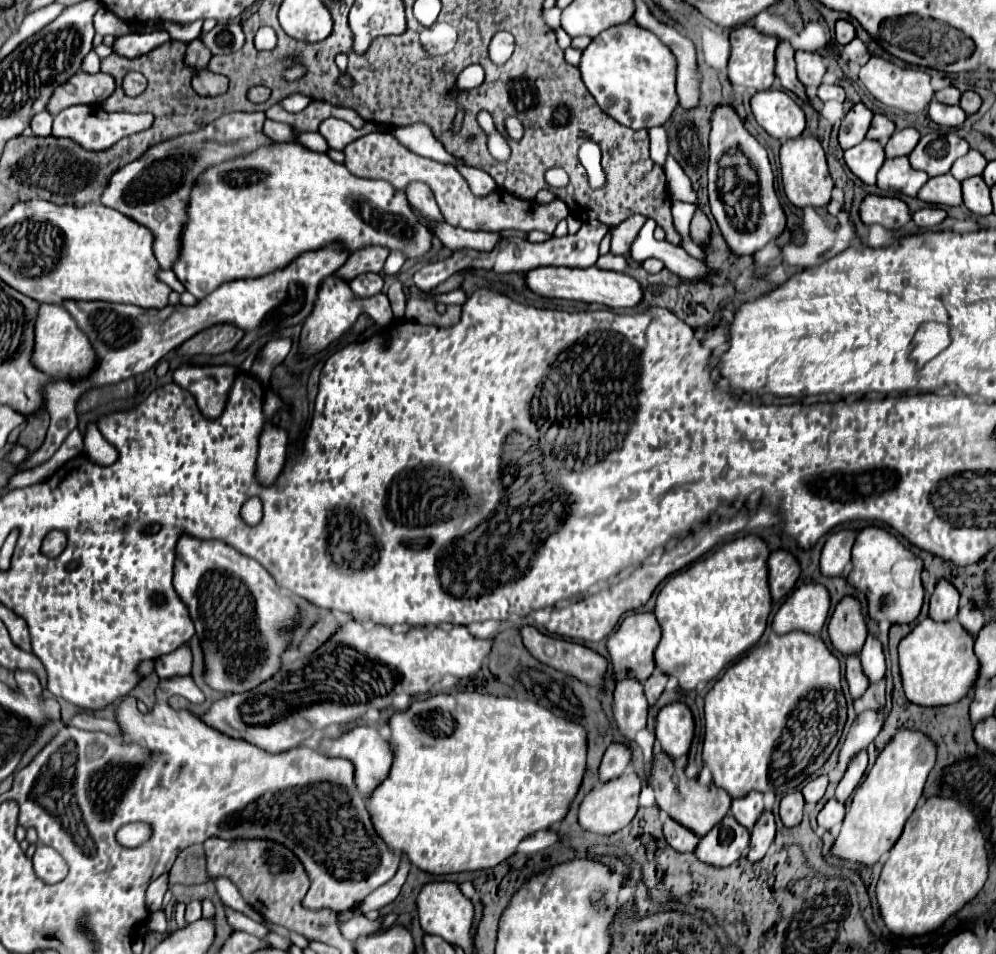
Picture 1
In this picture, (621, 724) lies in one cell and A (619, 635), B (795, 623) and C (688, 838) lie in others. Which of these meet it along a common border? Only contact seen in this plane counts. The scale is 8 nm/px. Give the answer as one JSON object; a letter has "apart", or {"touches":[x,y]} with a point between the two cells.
{"A":{"touches":[633,679]},"B":"apart","C":"apart"}

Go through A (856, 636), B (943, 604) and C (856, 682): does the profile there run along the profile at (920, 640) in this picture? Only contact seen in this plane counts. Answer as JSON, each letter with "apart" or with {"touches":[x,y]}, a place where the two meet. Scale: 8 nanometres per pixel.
{"A":"apart","B":{"touches":[941,621]},"C":"apart"}

